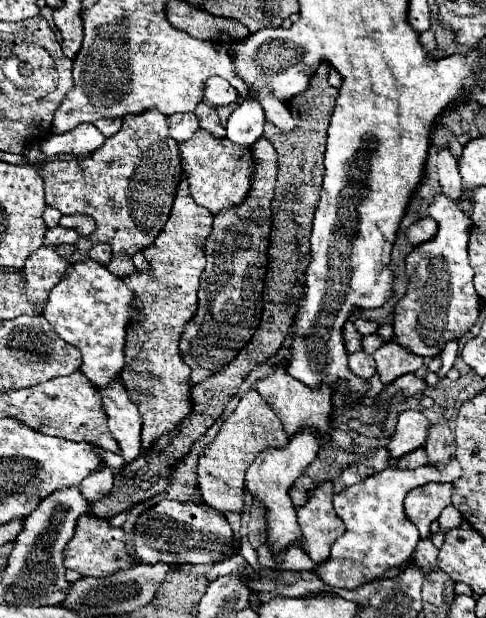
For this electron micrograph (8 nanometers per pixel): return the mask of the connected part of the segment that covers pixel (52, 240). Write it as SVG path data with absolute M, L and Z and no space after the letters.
M55 226L55 228L47 228L43 244L45 246L59 246L59 244L75 244L77 240L79 240L77 232L71 232L67 228Z

